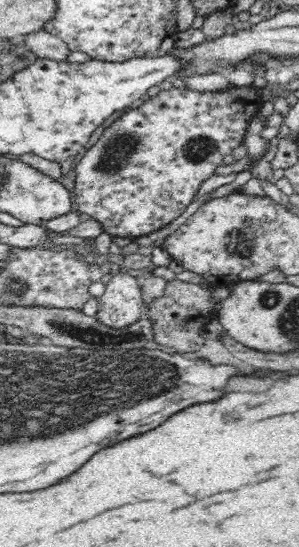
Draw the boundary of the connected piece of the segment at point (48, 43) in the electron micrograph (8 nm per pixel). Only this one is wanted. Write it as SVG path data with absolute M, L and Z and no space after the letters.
M42 28L22 36L20 41L27 51L36 55L38 59L65 61L67 54L71 52L63 40L45 32Z

